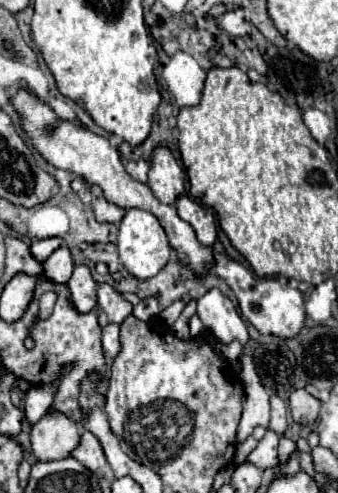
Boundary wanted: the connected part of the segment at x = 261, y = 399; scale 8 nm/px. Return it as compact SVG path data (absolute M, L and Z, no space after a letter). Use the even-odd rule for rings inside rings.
M242 354L240 360L244 364L240 380L242 380L244 390L246 390L246 400L244 400L244 414L242 414L242 420L240 420L240 426L238 426L238 442L246 440L246 436L250 436L256 426L266 428L268 422L270 422L268 392L264 390L264 386L258 380L252 358Z

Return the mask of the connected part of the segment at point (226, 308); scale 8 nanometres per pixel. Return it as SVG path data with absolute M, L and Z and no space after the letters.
M212 288L198 300L198 318L210 334L222 344L238 340L242 346L248 342L248 328L236 306L218 288Z

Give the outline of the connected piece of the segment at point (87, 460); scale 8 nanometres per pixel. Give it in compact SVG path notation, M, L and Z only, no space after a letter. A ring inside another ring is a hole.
M84 432L80 436L80 446L72 452L72 456L80 464L84 464L90 472L98 472L98 468L102 468L106 464L106 456L102 452L102 446L92 432Z

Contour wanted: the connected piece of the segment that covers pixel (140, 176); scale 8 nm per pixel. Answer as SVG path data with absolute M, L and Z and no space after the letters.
M136 160L136 162L126 164L126 172L138 182L148 180L148 170L150 170L150 162L146 162L146 160Z

